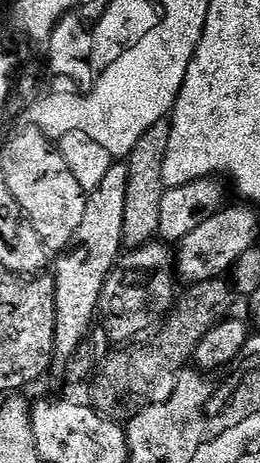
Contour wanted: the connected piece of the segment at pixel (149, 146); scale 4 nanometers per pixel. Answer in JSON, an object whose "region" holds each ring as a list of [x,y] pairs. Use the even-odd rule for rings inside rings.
{"region":[[[162,120],[140,137],[140,141],[127,156],[129,169],[127,196],[124,203],[124,237],[123,244],[128,247],[145,246],[157,235],[160,219],[160,203],[166,190],[163,181],[163,163],[167,156],[168,141],[171,129],[167,120]]]}

